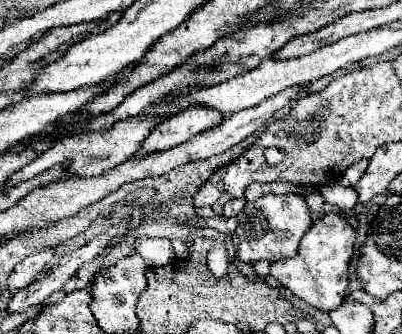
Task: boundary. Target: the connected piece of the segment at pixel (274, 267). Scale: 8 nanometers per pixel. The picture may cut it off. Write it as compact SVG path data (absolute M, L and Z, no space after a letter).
M329 212L317 218L307 234L301 238L299 252L295 258L277 260L271 264L271 276L277 278L295 296L303 298L307 304L319 310L333 310L343 302L349 286L349 262L353 258L355 230L339 214Z

